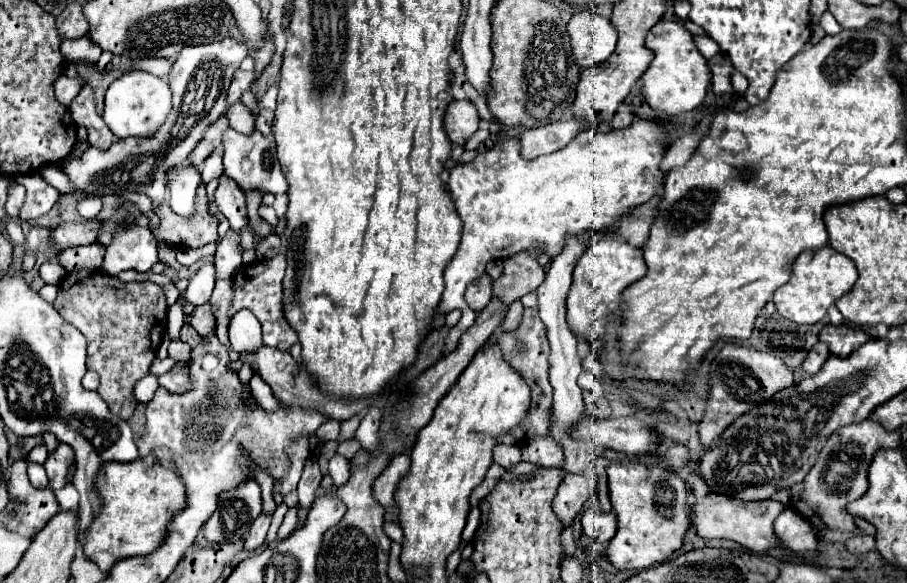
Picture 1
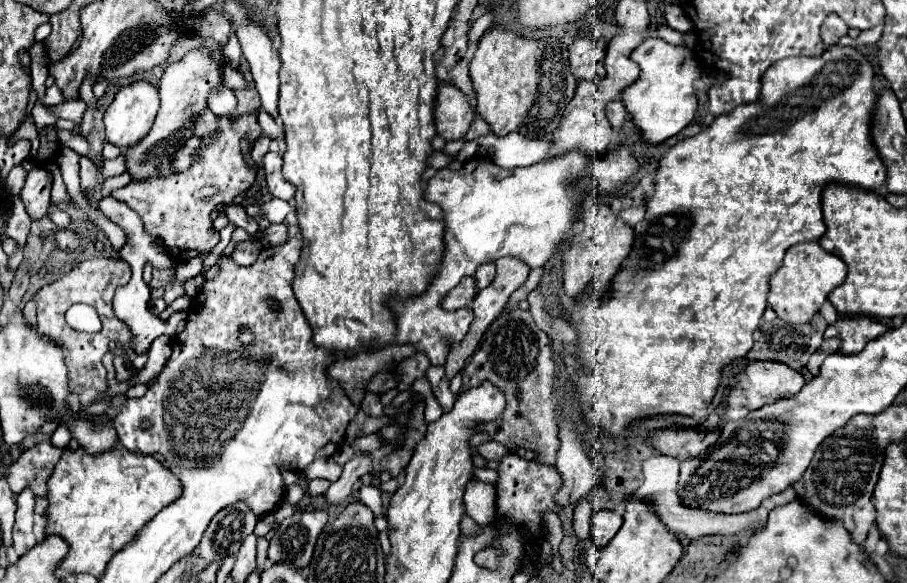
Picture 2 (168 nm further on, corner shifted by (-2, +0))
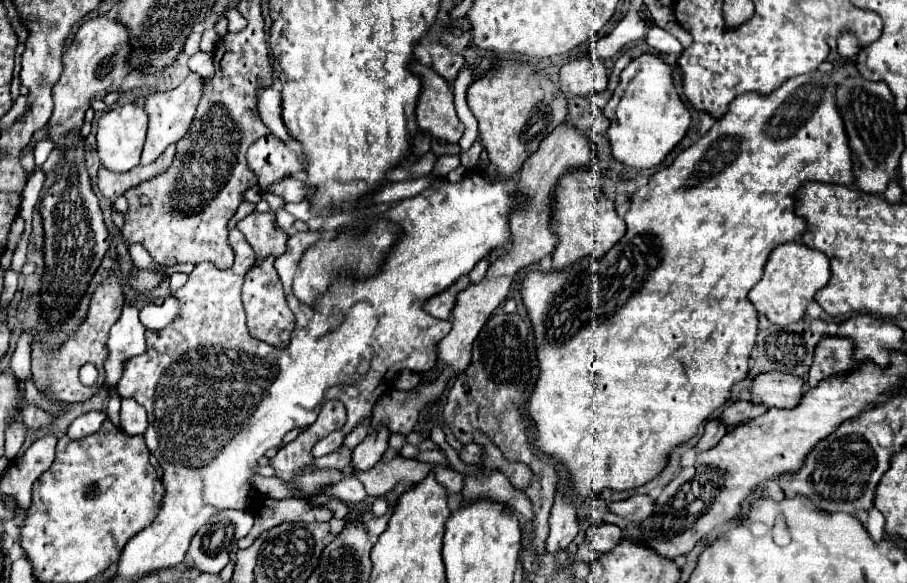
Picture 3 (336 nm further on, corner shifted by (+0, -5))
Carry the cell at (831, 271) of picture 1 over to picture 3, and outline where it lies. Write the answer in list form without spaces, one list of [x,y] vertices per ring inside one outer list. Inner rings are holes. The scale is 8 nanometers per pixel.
[[[794,239],[782,243],[768,255],[764,275],[748,293],[750,303],[760,315],[766,315],[776,325],[790,325],[804,317],[806,307],[814,301],[814,293],[830,279],[830,263],[822,251],[808,249],[802,241]]]

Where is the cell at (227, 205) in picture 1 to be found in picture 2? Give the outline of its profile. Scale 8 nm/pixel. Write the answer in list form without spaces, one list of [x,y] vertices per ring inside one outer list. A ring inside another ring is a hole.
[[[234,202],[226,204],[224,214],[228,216],[228,222],[230,224],[234,224],[236,228],[246,230],[250,236],[254,236],[258,232],[258,222],[246,214],[246,210],[244,210],[242,204],[234,204]]]

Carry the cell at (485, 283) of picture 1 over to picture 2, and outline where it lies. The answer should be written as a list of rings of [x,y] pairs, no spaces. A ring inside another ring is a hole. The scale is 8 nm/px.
[[[464,278],[454,290],[448,292],[448,296],[444,298],[444,308],[446,310],[458,310],[458,308],[466,308],[472,304],[476,296],[476,280],[474,278]]]

